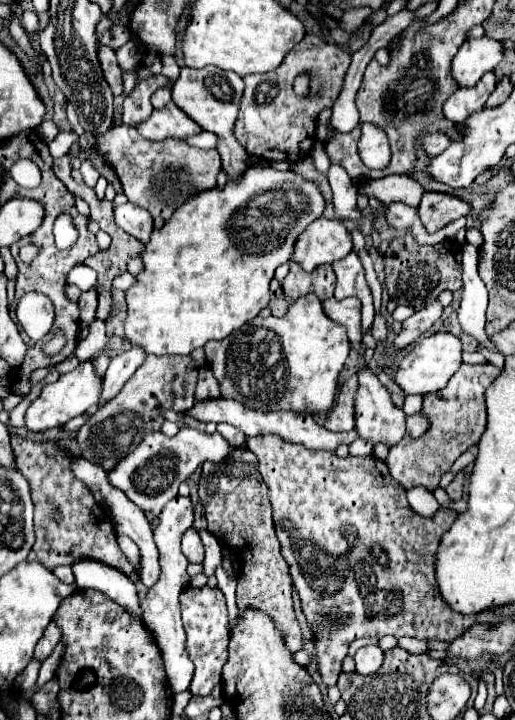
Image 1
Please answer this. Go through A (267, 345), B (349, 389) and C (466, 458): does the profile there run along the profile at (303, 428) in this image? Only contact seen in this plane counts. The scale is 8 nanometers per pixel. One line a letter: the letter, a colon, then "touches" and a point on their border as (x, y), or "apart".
A: touches (267, 411)
B: touches (337, 431)
C: apart

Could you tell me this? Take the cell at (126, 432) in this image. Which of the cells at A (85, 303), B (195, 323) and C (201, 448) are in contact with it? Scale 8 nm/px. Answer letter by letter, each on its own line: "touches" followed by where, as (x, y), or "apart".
A: apart
B: touches (167, 354)
C: touches (132, 450)

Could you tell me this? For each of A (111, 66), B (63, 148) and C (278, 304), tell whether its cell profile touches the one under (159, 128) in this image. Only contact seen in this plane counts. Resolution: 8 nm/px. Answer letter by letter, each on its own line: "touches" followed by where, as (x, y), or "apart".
A: apart
B: apart
C: apart

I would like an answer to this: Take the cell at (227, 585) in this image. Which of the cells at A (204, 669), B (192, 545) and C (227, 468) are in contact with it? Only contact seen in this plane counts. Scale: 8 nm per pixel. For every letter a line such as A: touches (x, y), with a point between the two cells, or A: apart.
A: touches (226, 606)
B: apart
C: touches (235, 596)

